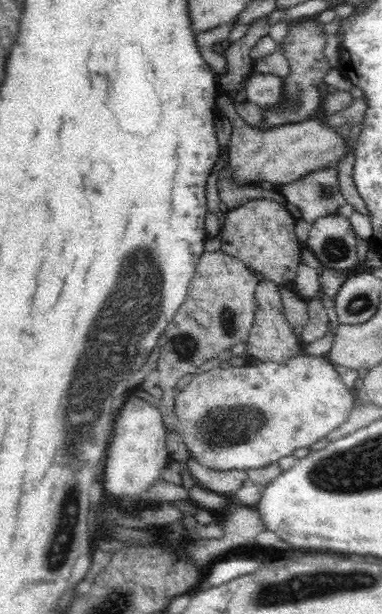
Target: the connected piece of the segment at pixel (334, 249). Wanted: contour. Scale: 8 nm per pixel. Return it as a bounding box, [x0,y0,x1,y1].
[306,217,359,269]

